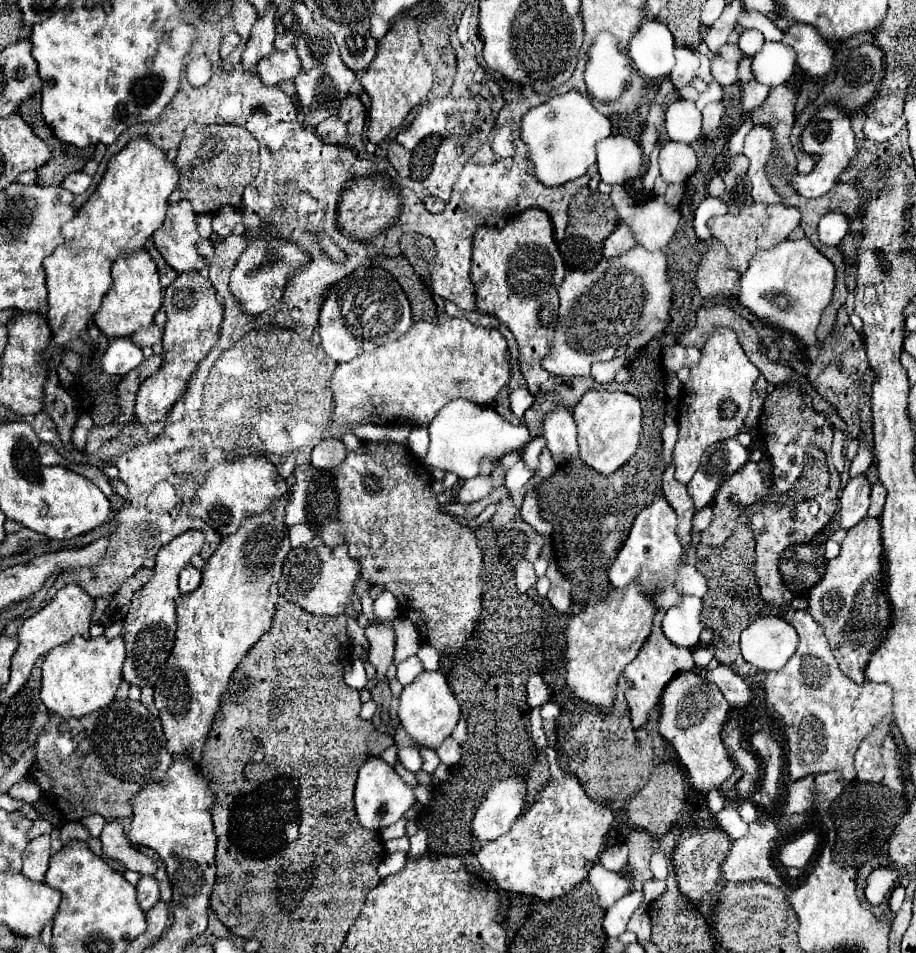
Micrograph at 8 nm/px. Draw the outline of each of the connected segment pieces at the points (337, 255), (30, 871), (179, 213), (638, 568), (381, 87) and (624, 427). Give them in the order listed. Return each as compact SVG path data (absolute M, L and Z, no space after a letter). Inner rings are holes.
M320 236L320 244L324 248L324 252L332 258L332 260L342 260L344 262L344 254L334 246L334 242L328 236Z
M44 834L34 838L24 850L22 860L24 860L22 874L30 878L32 882L42 882L48 870L48 860L50 860L50 836Z
M180 200L176 204L170 204L166 210L164 224L154 232L152 236L154 246L160 250L168 266L172 266L176 272L188 272L188 270L202 270L206 268L212 258L214 258L214 246L212 240L202 238L198 234L198 224L196 224L196 212L188 200Z
M660 496L652 504L636 512L636 520L632 522L632 528L628 530L624 544L620 546L620 552L610 566L610 584L622 590L630 582L642 580L643 592L654 598L658 610L666 612L672 606L678 606L684 598L684 594L675 588L677 570L684 560L686 560L686 552L676 536L676 512L672 512L670 504L664 500L664 496ZM653 573L655 582L651 583Z
M402 16L378 42L378 52L362 78L362 86L372 100L368 140L374 144L382 142L394 128L398 128L404 122L406 114L414 106L418 106L422 100L428 98L432 84L434 84L434 72L422 54L418 24L410 16Z
M588 390L574 408L574 422L578 426L580 460L584 460L596 472L602 472L608 476L614 470L618 470L624 462L628 462L638 448L642 406L640 406L640 400L632 394Z

